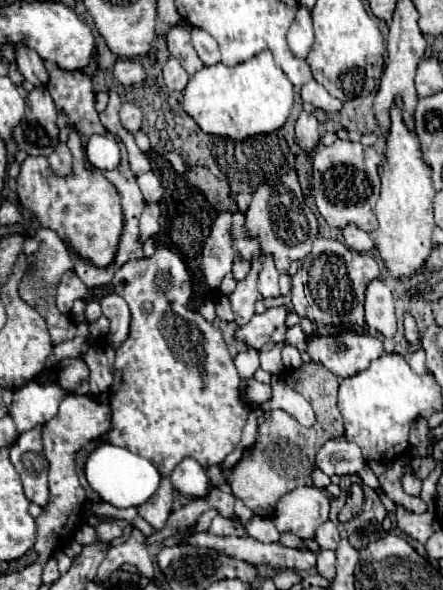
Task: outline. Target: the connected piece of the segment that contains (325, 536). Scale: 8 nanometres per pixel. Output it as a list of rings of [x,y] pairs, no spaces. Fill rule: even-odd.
[[[325,521],[315,533],[315,541],[319,543],[321,549],[335,549],[337,543],[341,541],[341,537],[339,537],[337,527],[331,521]]]

